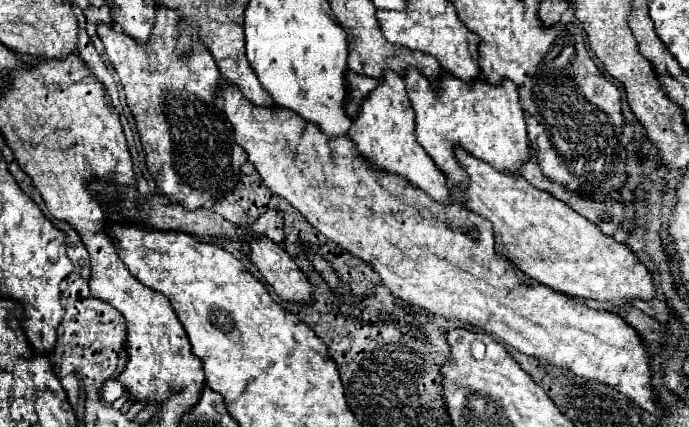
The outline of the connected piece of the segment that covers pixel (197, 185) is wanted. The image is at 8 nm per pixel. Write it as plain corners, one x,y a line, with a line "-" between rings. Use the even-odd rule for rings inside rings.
164,6
156,8
156,22
148,42
136,42
134,38
128,38
128,34
124,34
124,30
120,30
120,26
116,26
114,22
112,24
100,22
96,26
96,32
104,42
108,60
112,62
124,86
126,100
136,120
136,130
140,134
140,142
146,154
148,172
156,176
156,184
168,196
168,200
184,204
186,208
194,210
210,206
216,200
220,200
224,192
234,190
240,180
240,166
248,160
248,154
236,144
232,124
228,122
224,112
214,104
216,88
222,76
218,72
212,54
198,40
198,30
192,30
192,48
184,56
178,56
176,52
180,34
180,14

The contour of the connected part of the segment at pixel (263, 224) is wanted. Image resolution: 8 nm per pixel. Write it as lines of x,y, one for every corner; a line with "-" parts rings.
268,210
252,224
252,230
280,244
284,240
284,214
278,210

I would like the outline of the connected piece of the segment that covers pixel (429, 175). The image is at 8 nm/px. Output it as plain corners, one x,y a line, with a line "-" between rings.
384,70
384,80
378,84
378,88
374,88
366,96
364,104
360,104
358,116
354,118
354,122
348,130
348,136
356,142
358,150
362,152
362,156
368,162
372,162
388,172
396,172
396,174
408,178
414,186
424,190
432,200
436,200
444,206
450,204
446,176
440,172
440,168
432,162
428,152
416,140
414,110
410,106
404,78
400,74
396,74
392,70

